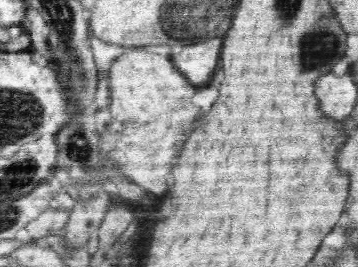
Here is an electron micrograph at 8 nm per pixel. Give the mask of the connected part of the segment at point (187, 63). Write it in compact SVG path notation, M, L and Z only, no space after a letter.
M209 39L205 43L185 47L181 53L175 54L173 63L177 65L178 71L187 77L189 83L201 85L209 81L213 71L217 69L219 51L221 51L221 39Z

